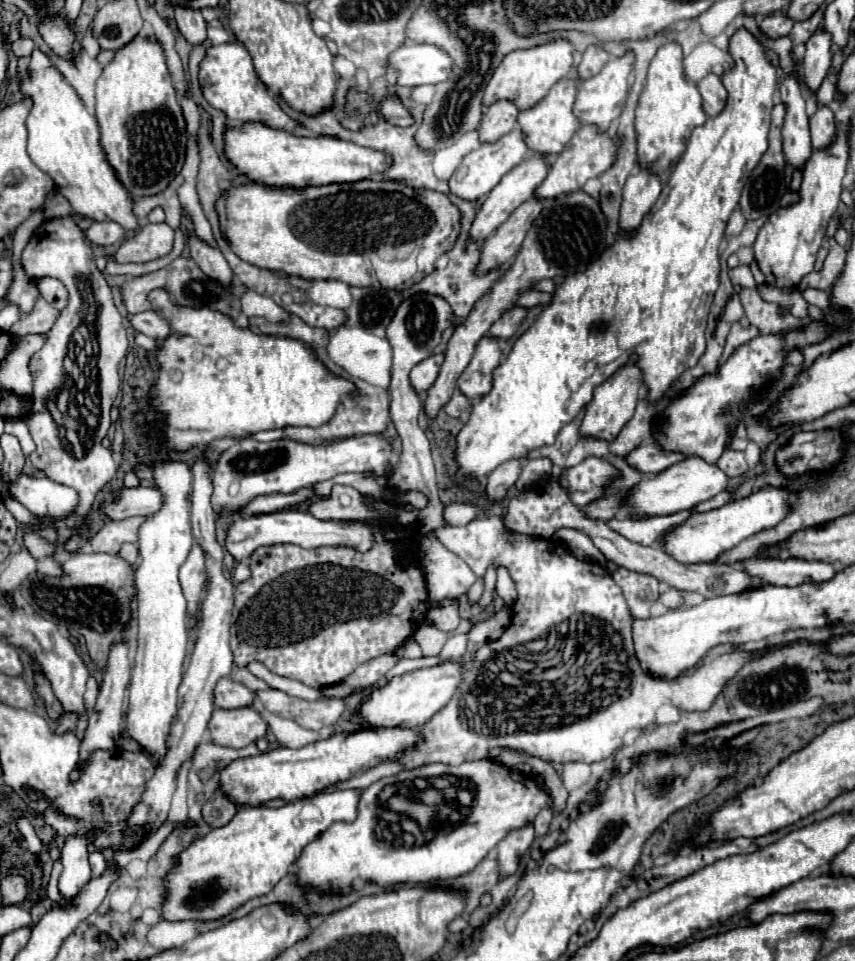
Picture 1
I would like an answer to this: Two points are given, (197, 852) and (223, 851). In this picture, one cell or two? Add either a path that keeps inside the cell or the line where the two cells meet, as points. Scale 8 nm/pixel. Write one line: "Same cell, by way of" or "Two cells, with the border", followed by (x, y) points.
Same cell, by way of (197, 855)

